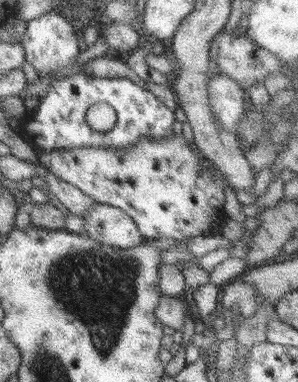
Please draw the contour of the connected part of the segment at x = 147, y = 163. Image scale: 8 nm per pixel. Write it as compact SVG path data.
M168 135L160 141L146 137L146 139L140 139L138 145L132 145L124 151L86 147L62 149L56 152L36 151L36 157L43 167L62 181L81 189L96 204L111 205L129 215L144 239L162 240L170 237L170 239L176 239L176 243L184 243L189 237L208 236L209 229L213 229L219 221L224 220L222 215L223 187L220 187L212 178L207 158L192 151L183 136Z

